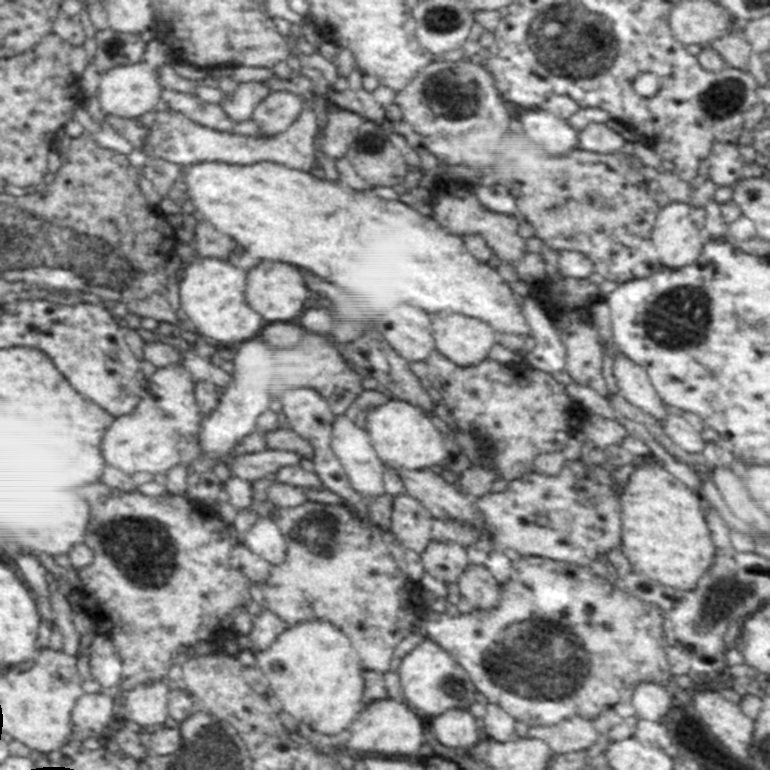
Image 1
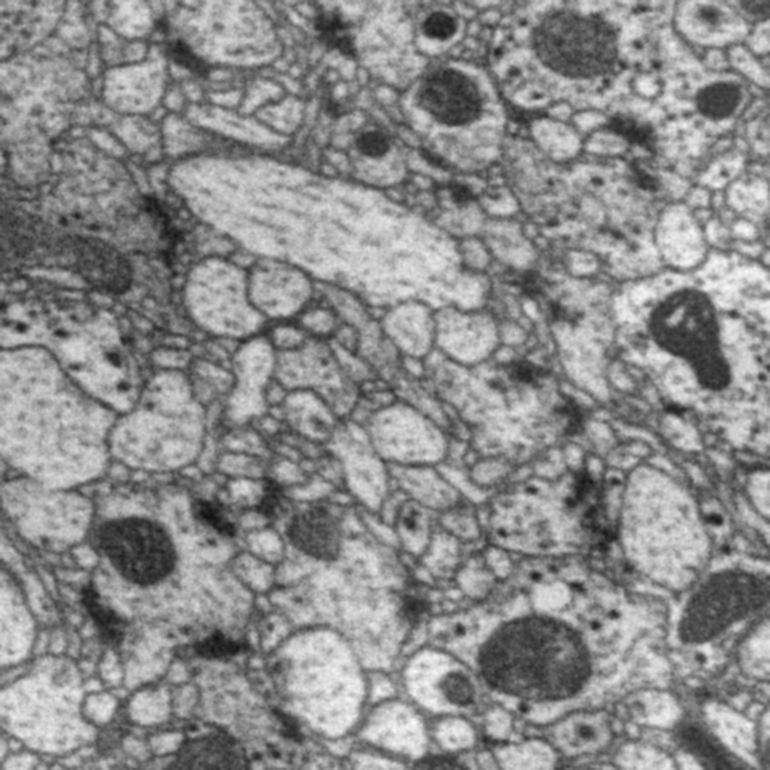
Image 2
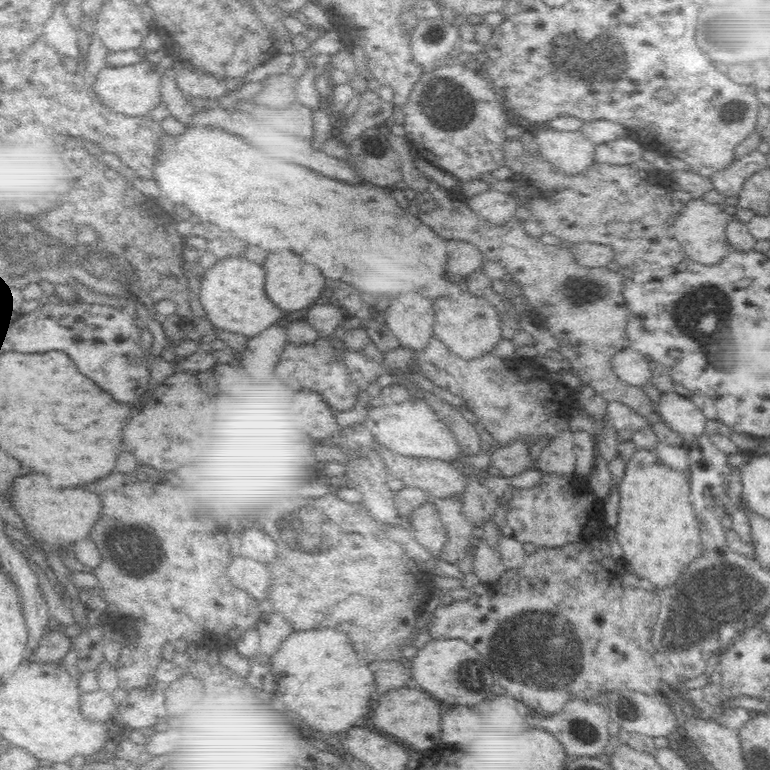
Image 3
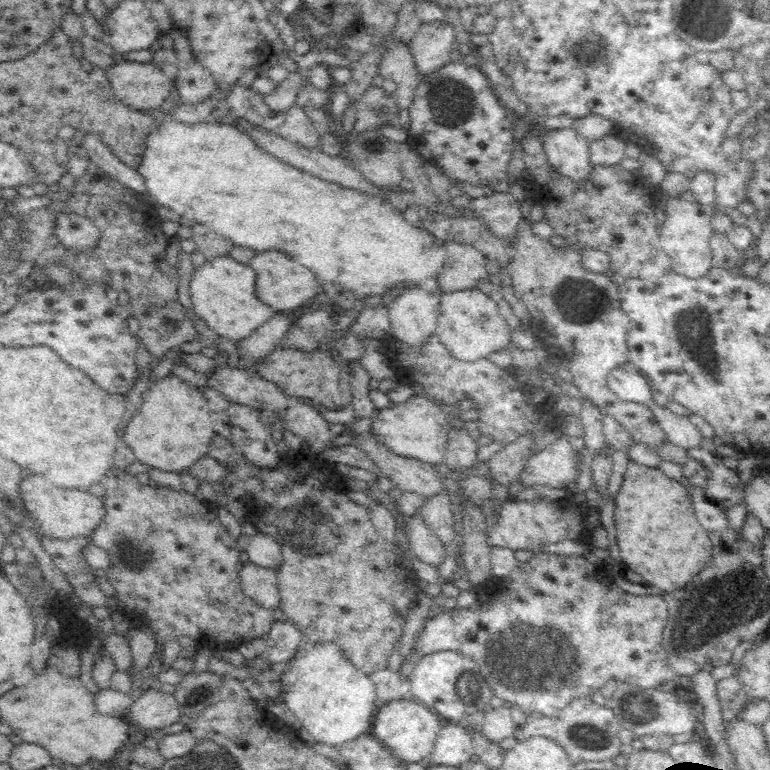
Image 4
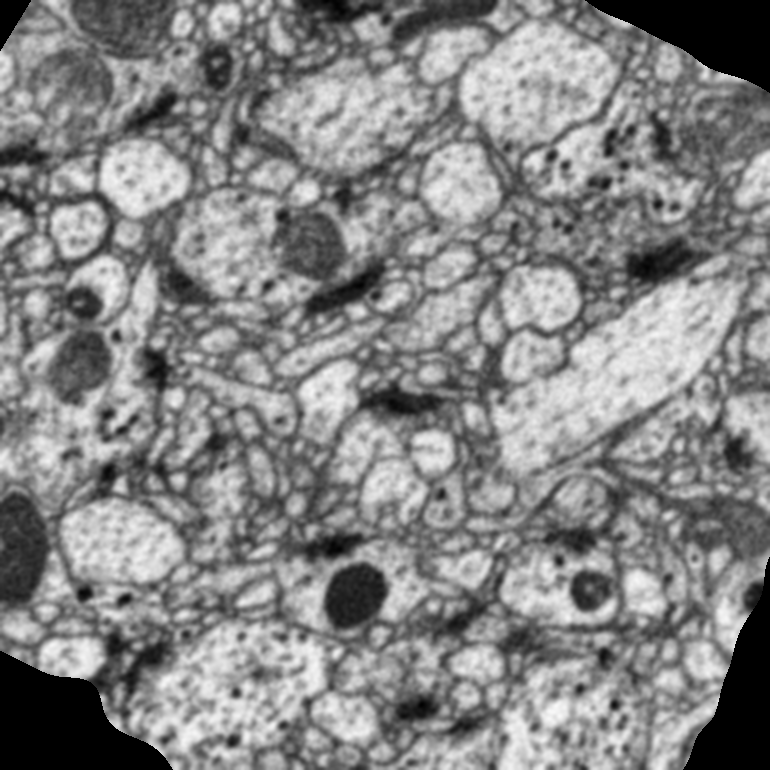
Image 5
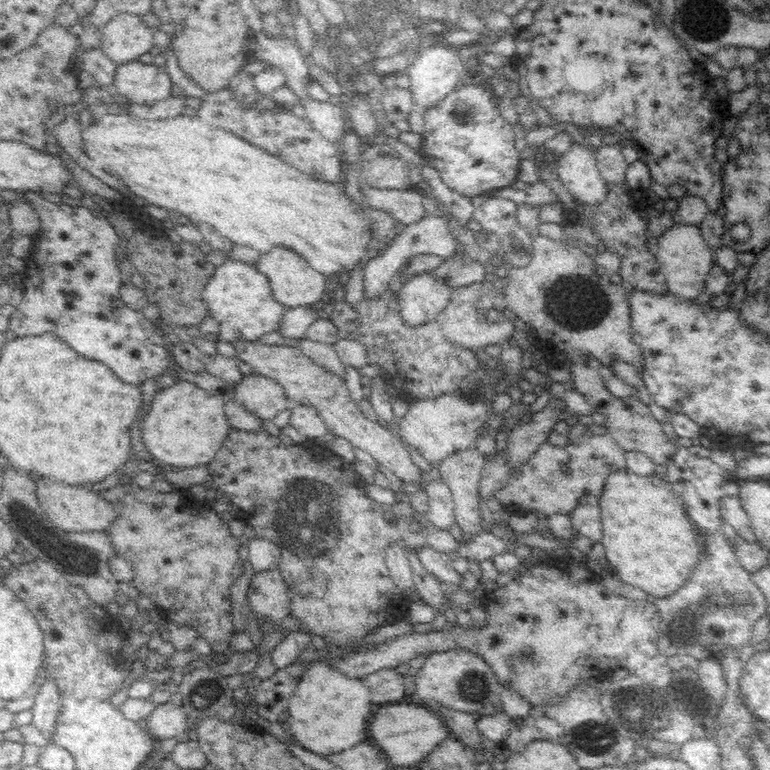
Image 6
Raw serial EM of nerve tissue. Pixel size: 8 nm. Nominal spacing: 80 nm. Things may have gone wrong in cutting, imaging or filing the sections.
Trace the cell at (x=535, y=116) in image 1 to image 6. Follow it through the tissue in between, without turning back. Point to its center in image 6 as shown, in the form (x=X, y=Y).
(x=577, y=169)

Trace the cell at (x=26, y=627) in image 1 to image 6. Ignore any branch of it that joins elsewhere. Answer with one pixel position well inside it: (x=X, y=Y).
(x=1, y=642)

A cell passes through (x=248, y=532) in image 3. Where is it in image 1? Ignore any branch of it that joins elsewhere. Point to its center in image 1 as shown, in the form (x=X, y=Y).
(x=265, y=538)

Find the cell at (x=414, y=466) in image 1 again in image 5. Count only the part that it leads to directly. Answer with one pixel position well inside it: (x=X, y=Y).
(x=326, y=398)

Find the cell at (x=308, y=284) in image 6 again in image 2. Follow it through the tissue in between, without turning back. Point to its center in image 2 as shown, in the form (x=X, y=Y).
(x=280, y=290)

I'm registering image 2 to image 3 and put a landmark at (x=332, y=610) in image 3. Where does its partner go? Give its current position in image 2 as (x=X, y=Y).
(x=333, y=616)

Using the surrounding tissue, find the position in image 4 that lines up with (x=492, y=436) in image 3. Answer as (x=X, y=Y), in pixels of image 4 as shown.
(x=483, y=442)

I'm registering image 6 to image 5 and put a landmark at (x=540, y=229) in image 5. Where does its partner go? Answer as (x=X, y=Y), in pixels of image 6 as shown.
(x=181, y=333)

